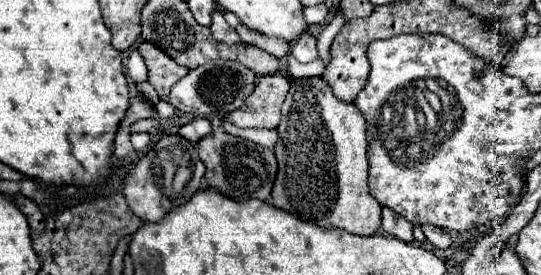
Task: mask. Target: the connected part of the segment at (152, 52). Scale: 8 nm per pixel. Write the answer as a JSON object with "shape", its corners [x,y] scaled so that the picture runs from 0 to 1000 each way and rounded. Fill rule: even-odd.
{"shape":[[[275,149],[257,156],[253,185],[261,193],[261,207],[272,229],[272,251],[275,251],[272,295],[287,316],[287,331],[294,338],[298,360],[305,360],[312,345],[316,316],[349,265],[346,244],[327,236],[305,185],[298,185],[290,164],[283,164]]]}

